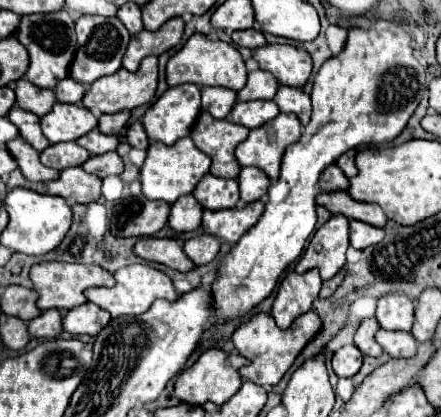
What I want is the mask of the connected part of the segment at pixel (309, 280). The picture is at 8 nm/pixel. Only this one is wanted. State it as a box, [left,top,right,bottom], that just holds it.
[271,270,323,328]

